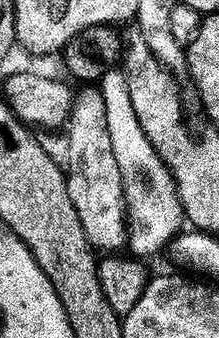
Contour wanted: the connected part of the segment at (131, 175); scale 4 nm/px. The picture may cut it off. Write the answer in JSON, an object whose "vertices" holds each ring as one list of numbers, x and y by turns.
{"vertices":[[118,74,114,80,115,96,109,101,110,119,113,121,112,131,117,137,114,141,114,153,116,162,122,171,122,182,126,186,126,207,128,209,128,248,135,257,146,258,142,256,154,256,162,247,169,245,183,231,184,213,182,211,182,202,178,199,178,185,174,183,174,175,170,173,169,168,163,164,152,142,144,134,144,130,139,128,134,121,134,111,130,101,130,91,126,85,125,75]]}

